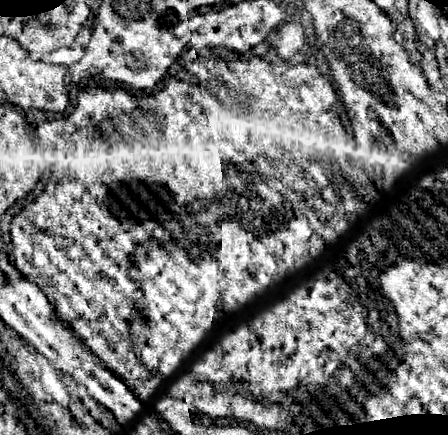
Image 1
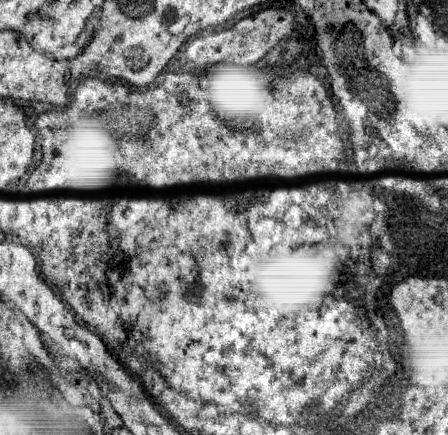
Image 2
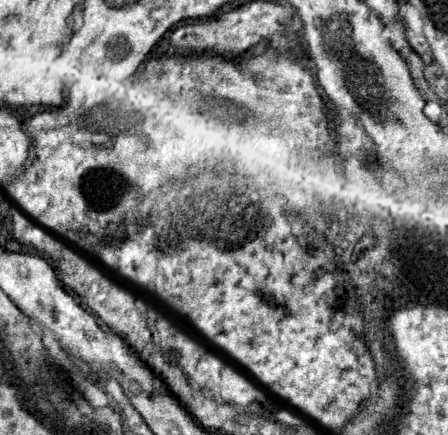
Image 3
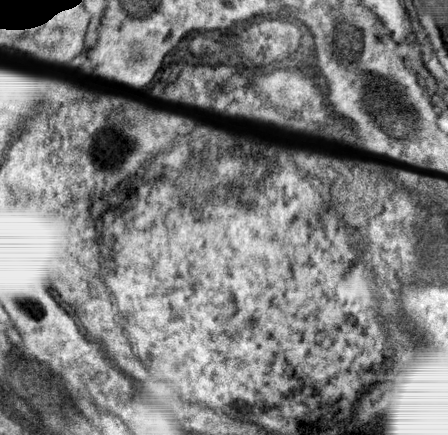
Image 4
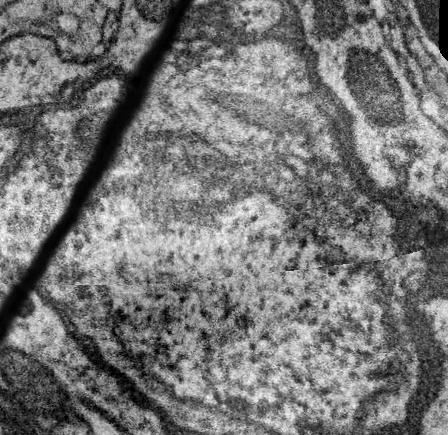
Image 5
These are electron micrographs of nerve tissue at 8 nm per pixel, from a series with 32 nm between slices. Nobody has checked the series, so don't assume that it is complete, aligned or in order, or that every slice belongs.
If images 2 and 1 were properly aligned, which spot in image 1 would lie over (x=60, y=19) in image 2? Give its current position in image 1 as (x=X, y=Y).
(x=57, y=25)

